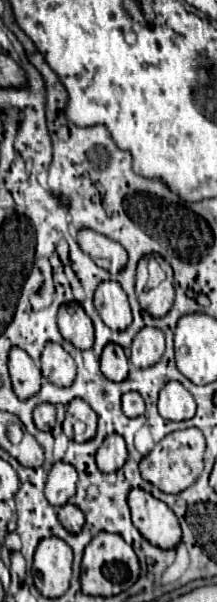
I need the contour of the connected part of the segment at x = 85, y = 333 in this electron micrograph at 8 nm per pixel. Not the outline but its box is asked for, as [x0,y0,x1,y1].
[58,301,94,349]

